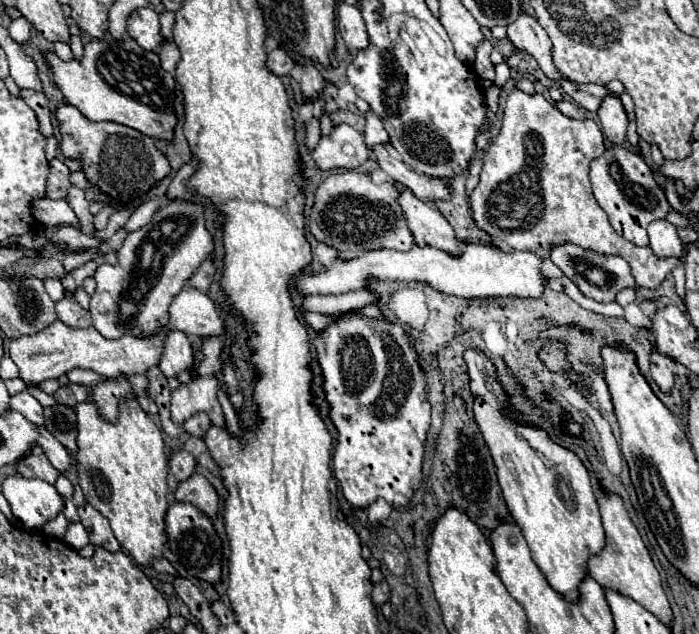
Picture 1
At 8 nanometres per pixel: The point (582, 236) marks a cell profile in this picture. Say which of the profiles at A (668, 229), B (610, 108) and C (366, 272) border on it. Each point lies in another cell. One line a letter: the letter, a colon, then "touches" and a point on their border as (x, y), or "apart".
A: touches (660, 256)
B: touches (602, 134)
C: touches (523, 250)

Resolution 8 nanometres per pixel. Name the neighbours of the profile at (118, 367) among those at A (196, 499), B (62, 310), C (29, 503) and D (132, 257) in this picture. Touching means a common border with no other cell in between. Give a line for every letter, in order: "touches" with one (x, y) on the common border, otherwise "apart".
A: apart
B: touches (61, 321)
C: apart
D: touches (126, 334)

